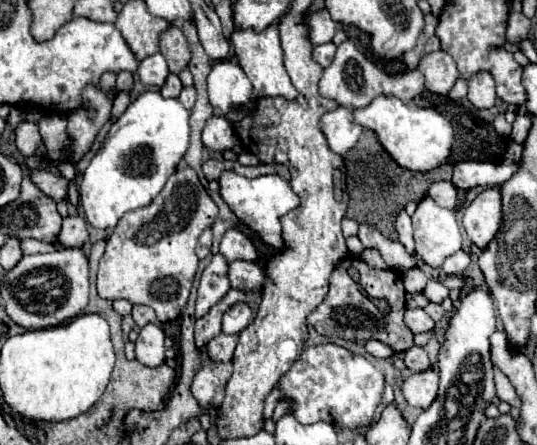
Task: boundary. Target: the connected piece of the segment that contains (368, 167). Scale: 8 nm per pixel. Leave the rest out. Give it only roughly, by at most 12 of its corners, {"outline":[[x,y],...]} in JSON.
{"outline":[[372,130],[344,156],[346,216],[390,240],[396,216],[420,202],[450,164],[400,168]]}

